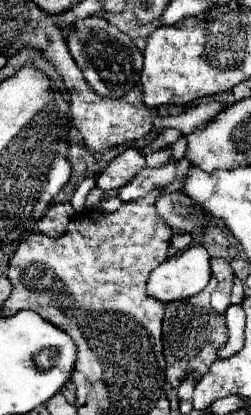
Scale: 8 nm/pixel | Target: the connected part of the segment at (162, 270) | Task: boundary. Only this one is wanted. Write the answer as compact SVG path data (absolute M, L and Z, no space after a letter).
M194 244L178 256L162 262L148 278L146 292L168 304L174 300L192 298L206 288L210 280L210 256L204 246Z

